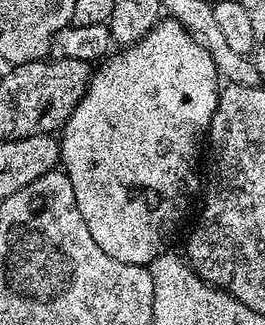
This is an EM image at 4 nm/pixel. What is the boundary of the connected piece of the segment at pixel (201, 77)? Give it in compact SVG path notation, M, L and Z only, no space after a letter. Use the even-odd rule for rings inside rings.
M170 17L160 18L140 43L118 53L108 54L92 70L83 100L58 136L59 162L73 185L77 209L93 233L93 241L109 257L142 267L166 248L167 238L191 207L191 198L199 187L195 166L200 166L201 144L219 104L221 76L203 43Z

